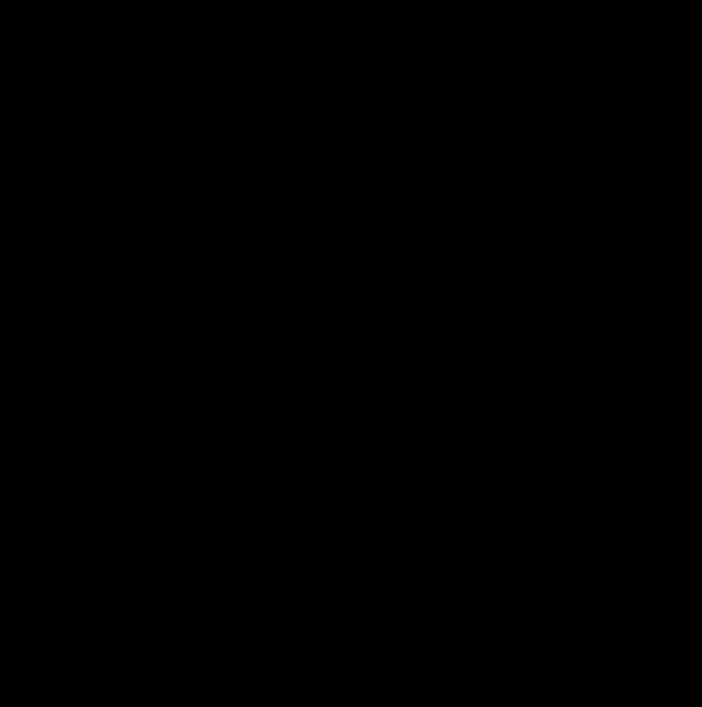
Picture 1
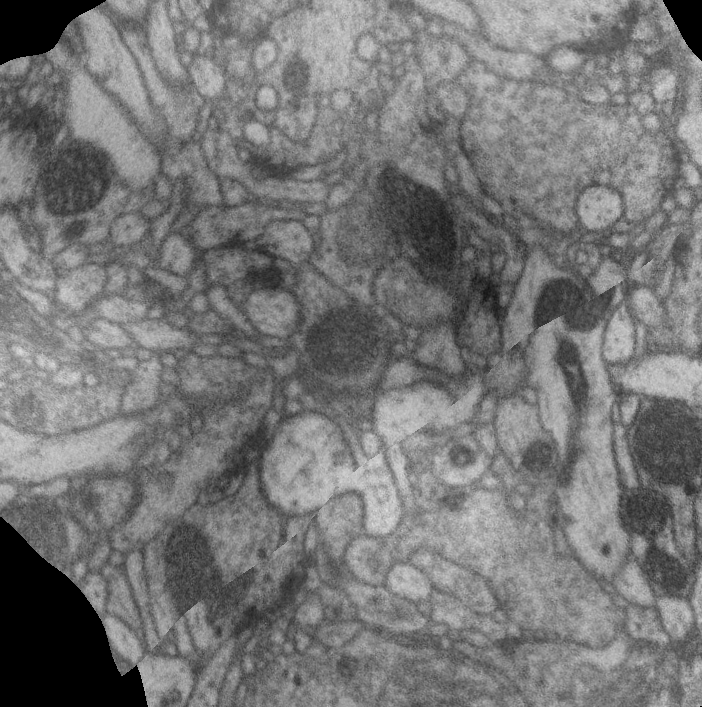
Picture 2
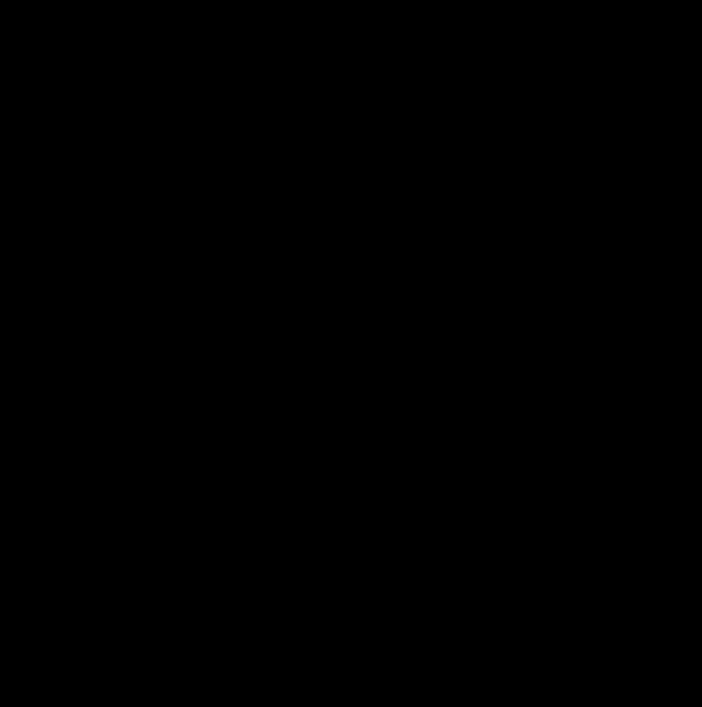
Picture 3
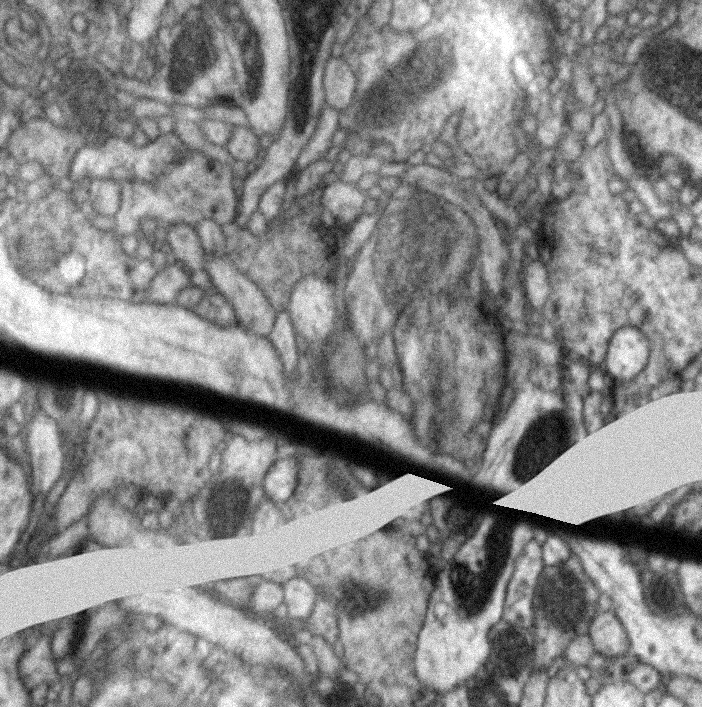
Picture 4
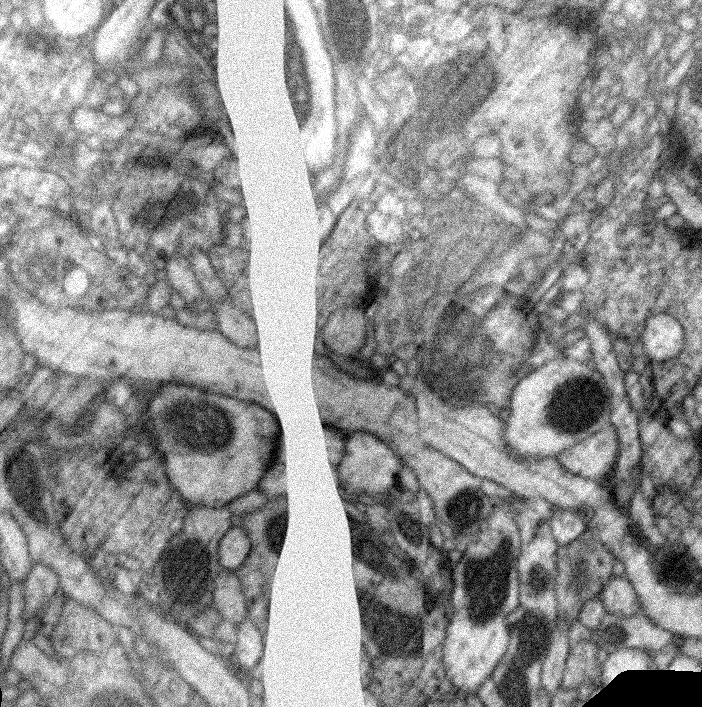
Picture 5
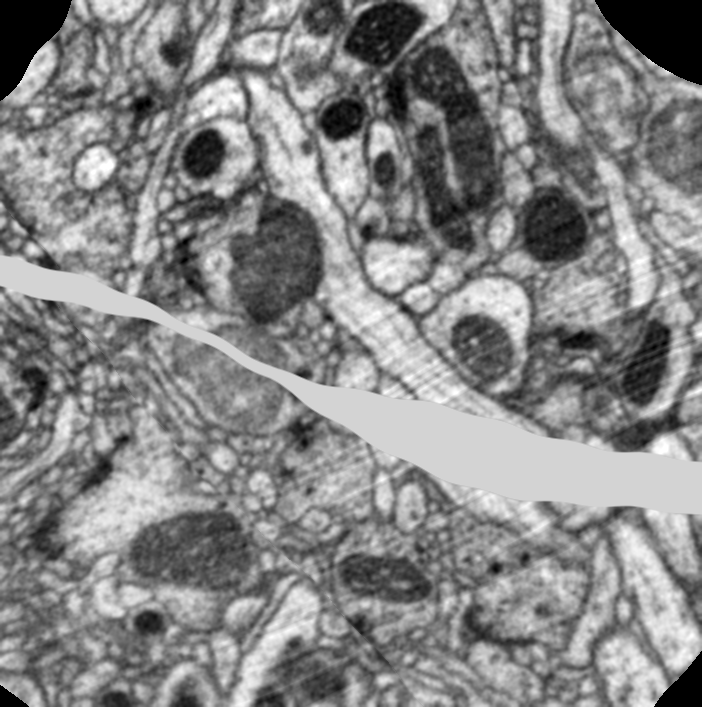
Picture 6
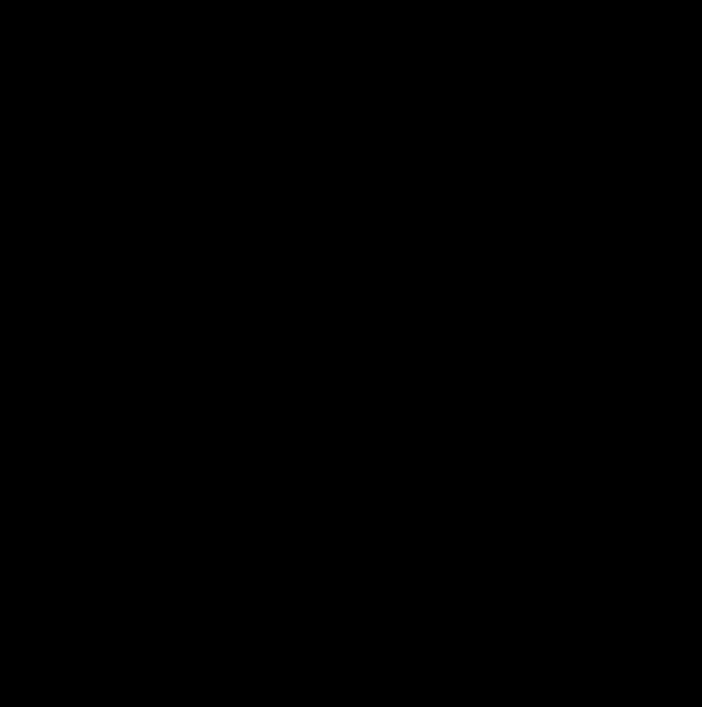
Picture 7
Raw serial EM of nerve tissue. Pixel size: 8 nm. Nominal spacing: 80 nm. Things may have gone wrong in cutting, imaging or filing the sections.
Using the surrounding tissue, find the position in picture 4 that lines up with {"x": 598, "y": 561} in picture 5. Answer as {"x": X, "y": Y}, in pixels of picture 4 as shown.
{"x": 584, "y": 589}

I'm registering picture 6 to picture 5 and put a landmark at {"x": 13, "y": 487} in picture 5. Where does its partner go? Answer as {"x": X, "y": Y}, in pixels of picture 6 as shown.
{"x": 658, "y": 368}

